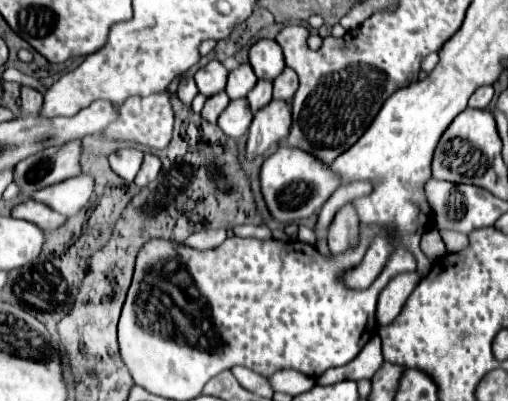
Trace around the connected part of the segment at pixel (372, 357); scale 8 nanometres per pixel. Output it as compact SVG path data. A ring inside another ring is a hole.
M376 334L355 359L344 366L327 370L322 377L316 379L316 383L318 385L332 385L332 383L346 381L346 379L360 381L364 377L374 377L374 373L383 363L381 338Z

